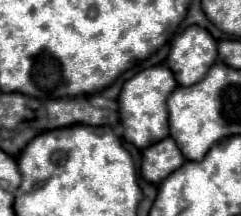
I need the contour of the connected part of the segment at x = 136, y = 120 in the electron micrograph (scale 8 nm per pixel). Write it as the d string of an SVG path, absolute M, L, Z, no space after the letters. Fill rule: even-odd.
M165 64L145 68L123 84L123 90L119 94L119 118L123 124L123 138L127 142L135 144L137 148L147 148L169 136L169 124L167 124L169 114L165 100L175 88L177 82Z

